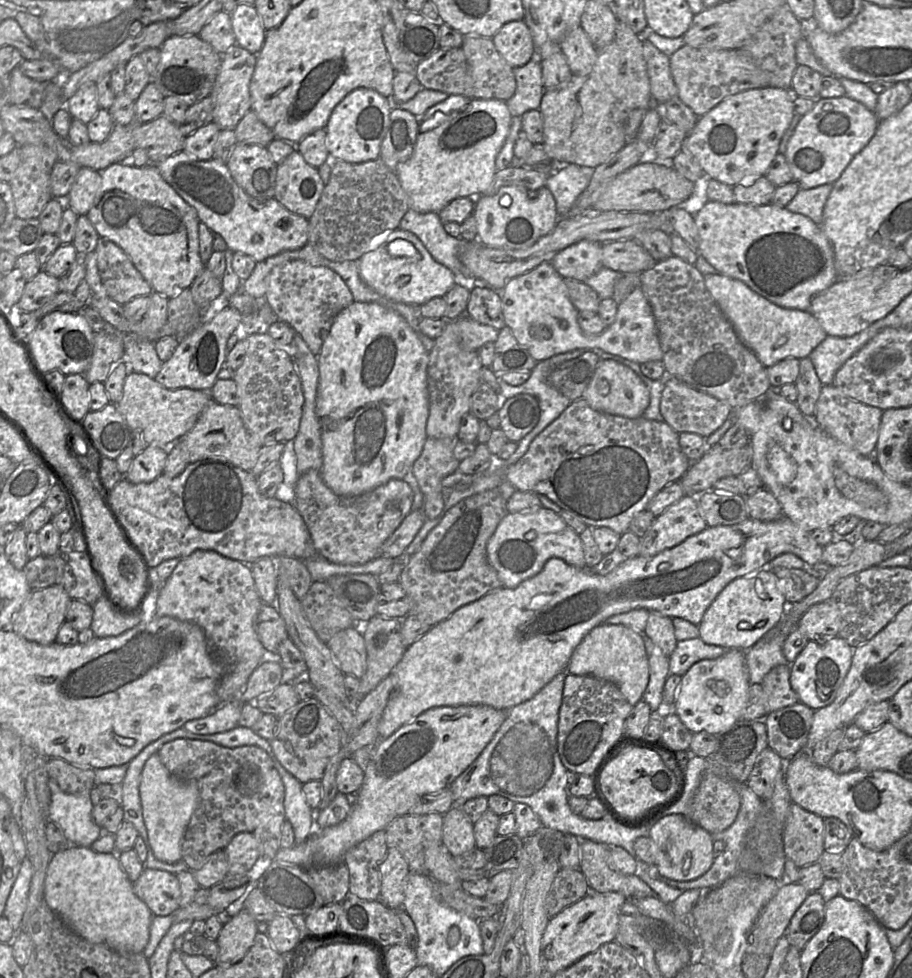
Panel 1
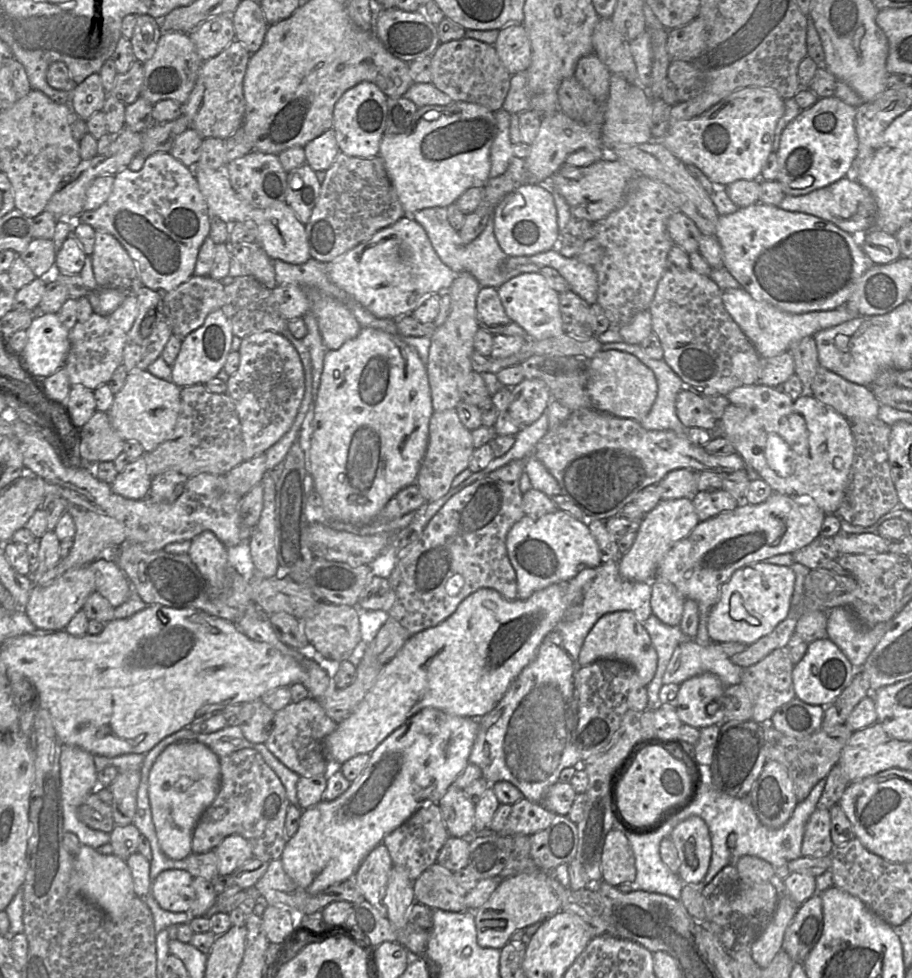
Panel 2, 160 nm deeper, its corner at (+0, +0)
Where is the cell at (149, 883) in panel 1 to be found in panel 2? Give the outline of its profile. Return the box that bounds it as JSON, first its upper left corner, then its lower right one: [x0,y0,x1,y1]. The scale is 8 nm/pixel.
[150,870,195,912]

